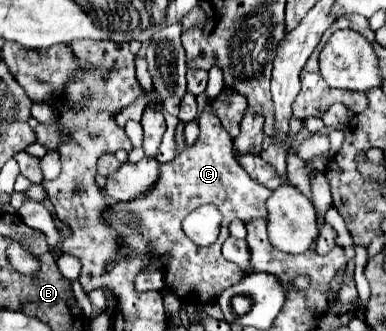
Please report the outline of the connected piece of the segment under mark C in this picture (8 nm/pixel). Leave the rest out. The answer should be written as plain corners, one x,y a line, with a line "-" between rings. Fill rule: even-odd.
210,101
202,111
202,115
198,117
198,125
200,125
198,141
190,149
184,149
172,161
160,165
160,179
154,185
154,189
146,193
142,199
110,207
110,211
106,211
106,221
112,223
112,227
116,227
120,235
120,245
124,249
130,247
134,253
144,255
148,253
148,247
154,247
158,257
168,253
170,259
164,269
166,289
176,293
180,301
206,305
214,303
226,287
238,283
244,277
244,271
236,263
226,261
220,251
224,239
230,237
228,233
230,221
238,217
246,223
248,219
254,217
266,217
266,199
270,193
268,191
264,193
262,185
252,183
252,177
234,157
232,139
222,127
222,123
218,123
218,117
212,115
-
206,203
216,205
224,219
220,239
210,247
200,247
184,235
182,219
190,211

